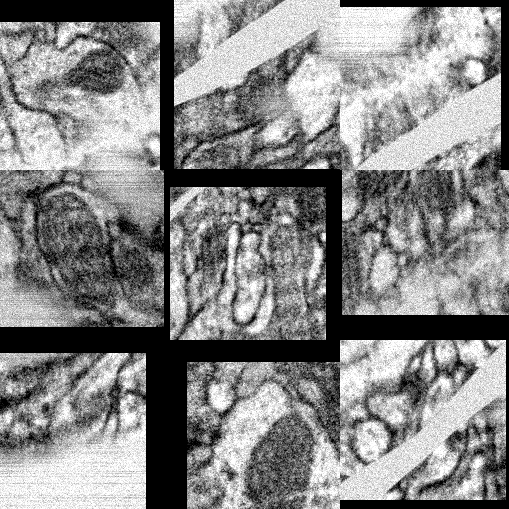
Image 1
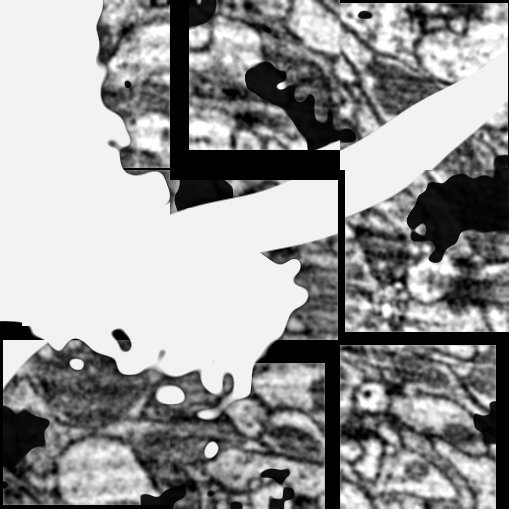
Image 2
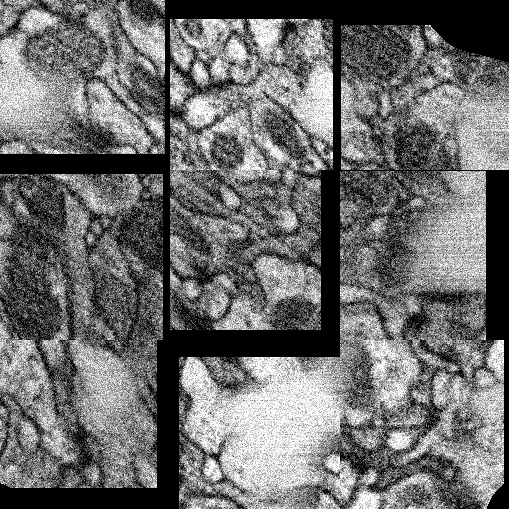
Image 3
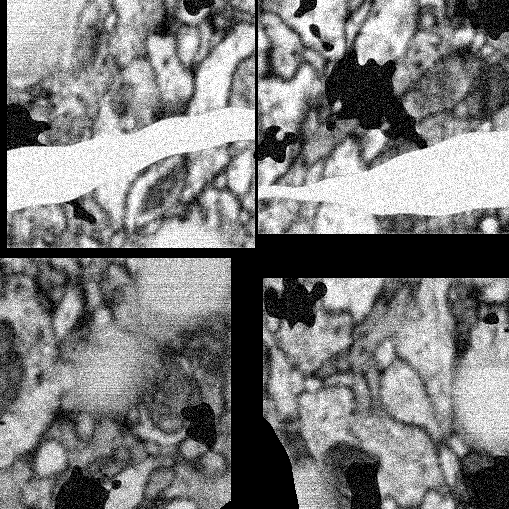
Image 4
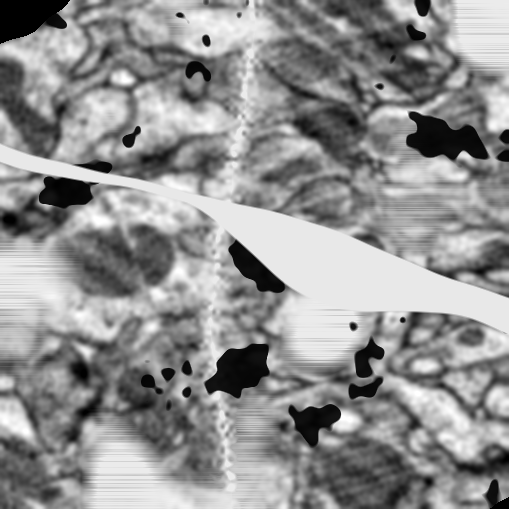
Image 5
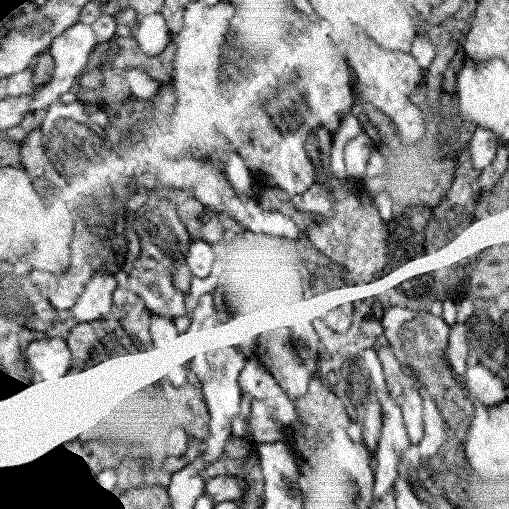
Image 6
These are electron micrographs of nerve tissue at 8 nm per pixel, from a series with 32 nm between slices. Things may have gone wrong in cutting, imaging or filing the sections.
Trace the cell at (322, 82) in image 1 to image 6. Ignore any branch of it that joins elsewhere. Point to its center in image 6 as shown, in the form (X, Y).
(487, 93)

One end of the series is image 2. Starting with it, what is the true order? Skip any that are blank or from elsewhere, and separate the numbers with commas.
2, 3, 5, 1, 4, 6

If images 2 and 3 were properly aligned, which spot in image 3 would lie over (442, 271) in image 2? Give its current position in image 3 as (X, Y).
(100, 192)

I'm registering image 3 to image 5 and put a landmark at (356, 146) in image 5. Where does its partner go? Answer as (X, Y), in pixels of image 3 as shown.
(144, 207)

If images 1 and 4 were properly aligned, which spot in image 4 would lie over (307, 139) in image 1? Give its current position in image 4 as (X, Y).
(352, 133)

